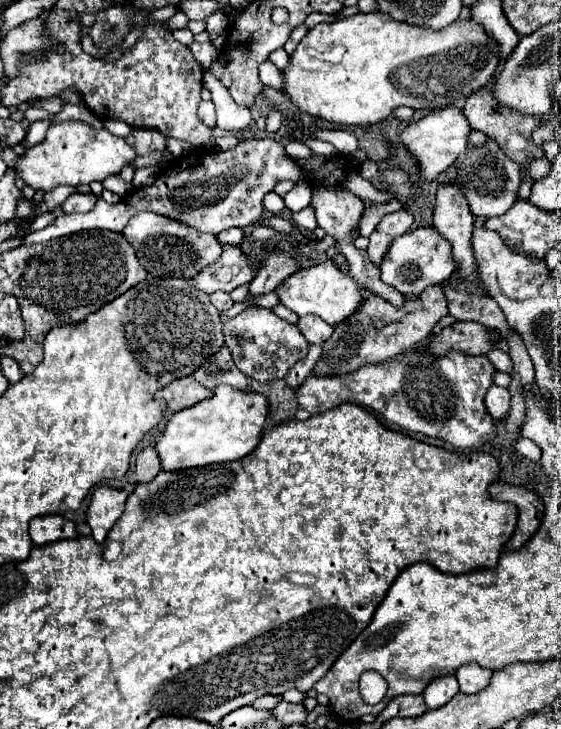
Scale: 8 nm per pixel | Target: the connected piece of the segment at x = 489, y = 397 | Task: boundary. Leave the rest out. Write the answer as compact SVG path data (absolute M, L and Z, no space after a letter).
M492 386L486 394L486 408L494 420L502 420L508 416L510 410L510 392L500 386Z

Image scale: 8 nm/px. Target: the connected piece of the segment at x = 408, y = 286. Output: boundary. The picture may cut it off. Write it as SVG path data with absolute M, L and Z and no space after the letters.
M424 226L424 228L410 230L404 236L398 236L390 244L380 266L382 272L380 278L382 282L396 288L400 294L420 296L428 286L448 280L454 270L456 270L456 260L452 256L450 242L440 232L436 232L434 226Z

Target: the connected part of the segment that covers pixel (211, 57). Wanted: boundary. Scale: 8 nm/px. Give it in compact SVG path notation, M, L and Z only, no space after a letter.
M194 42L194 44L190 44L190 50L192 50L194 58L202 64L204 70L208 70L218 60L218 56L220 56L220 52L214 48L212 42L204 42L204 44Z

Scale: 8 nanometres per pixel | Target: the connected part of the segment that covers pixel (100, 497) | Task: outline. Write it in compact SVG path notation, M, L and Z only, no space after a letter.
M100 486L96 488L90 508L88 508L88 524L92 528L92 538L98 544L106 542L106 536L110 532L110 528L116 524L116 520L120 518L124 504L126 504L128 494L124 490L114 490L108 486Z

